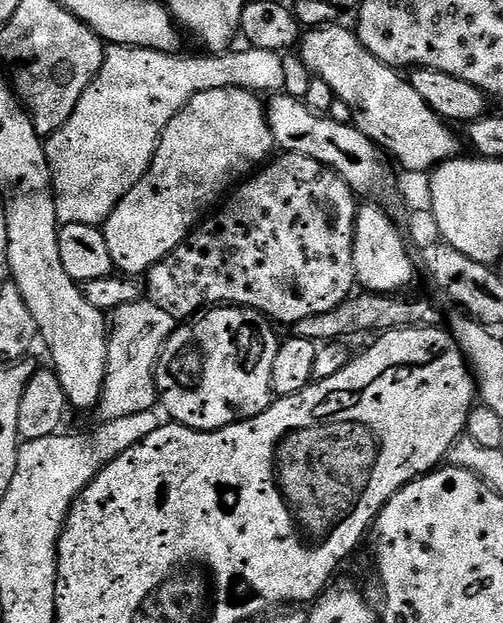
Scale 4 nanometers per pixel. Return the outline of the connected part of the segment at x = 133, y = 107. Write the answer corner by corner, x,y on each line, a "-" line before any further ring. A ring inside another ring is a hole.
126,44
111,45
104,53
102,70
94,82
78,98
74,114
60,127
54,135
47,137
46,151
48,164
52,167
52,190
56,194
56,214
64,224
103,225
118,202
138,186
146,174
158,142
170,126
174,114
178,114
194,98
206,90
223,88
241,88
257,94
280,94
284,92
286,82
283,55
270,50
258,50
245,47
245,52
229,50
219,54
199,54
184,56
171,52
155,52
149,48
129,48

